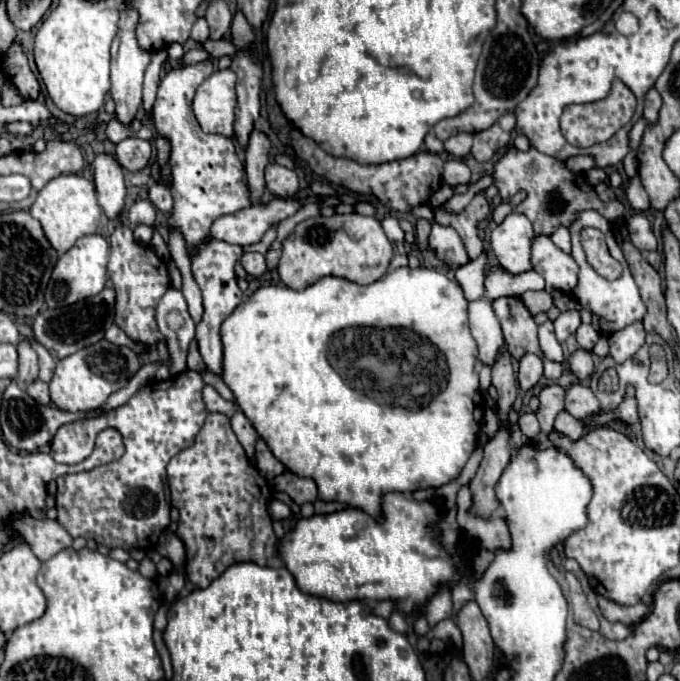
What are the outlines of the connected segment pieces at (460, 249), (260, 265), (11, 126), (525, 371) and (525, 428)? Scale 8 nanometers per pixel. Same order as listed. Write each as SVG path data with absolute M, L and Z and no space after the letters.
M432 227L430 245L436 251L436 257L452 267L462 267L470 263L466 255L466 245L462 243L462 239L458 239L458 233L452 227Z
M244 253L242 267L246 269L246 273L250 273L254 277L262 277L266 273L266 259L260 253Z
M27 122L8 123L5 128L9 133L15 136L17 135L26 136L32 133L34 129L36 129Z
M524 355L520 359L520 371L518 371L518 383L522 391L530 391L538 379L542 377L542 359L538 355Z
M526 413L526 415L522 415L520 417L520 429L522 429L522 433L526 435L526 437L534 437L536 433L538 433L538 421L536 421L536 415L534 413Z

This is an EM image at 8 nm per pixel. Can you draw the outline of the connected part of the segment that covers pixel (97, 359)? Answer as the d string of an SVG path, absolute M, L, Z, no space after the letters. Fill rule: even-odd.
M102 339L90 347L76 351L74 355L60 359L50 381L50 397L58 409L82 411L100 407L114 391L126 387L130 375L140 369L138 355L128 347L116 347L110 341Z

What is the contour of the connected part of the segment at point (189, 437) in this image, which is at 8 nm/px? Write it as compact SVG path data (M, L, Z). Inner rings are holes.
M188 369L186 373L176 375L174 379L146 383L146 387L140 387L128 399L128 403L108 411L106 415L102 415L98 419L74 421L74 423L62 425L58 429L58 433L52 439L52 451L50 451L52 459L58 463L84 461L92 453L92 441L106 427L118 429L126 443L126 453L122 455L122 459L112 461L104 467L96 467L86 473L80 473L80 475L58 477L58 493L56 493L58 523L62 523L62 527L72 537L86 537L86 539L92 537L92 539L96 539L96 543L106 545L110 549L114 549L114 547L122 547L126 551L154 549L162 531L170 525L170 501L166 499L166 465L176 453L180 453L182 449L186 449L194 443L194 437L206 419L206 409L202 403L202 387L204 387L204 381L202 381L200 373Z

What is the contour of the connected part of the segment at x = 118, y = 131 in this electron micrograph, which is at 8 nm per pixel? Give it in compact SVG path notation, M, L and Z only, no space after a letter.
M113 118L106 124L105 133L107 139L118 144L128 137L136 136L141 127L141 121L136 119L130 125L124 126L117 119Z

